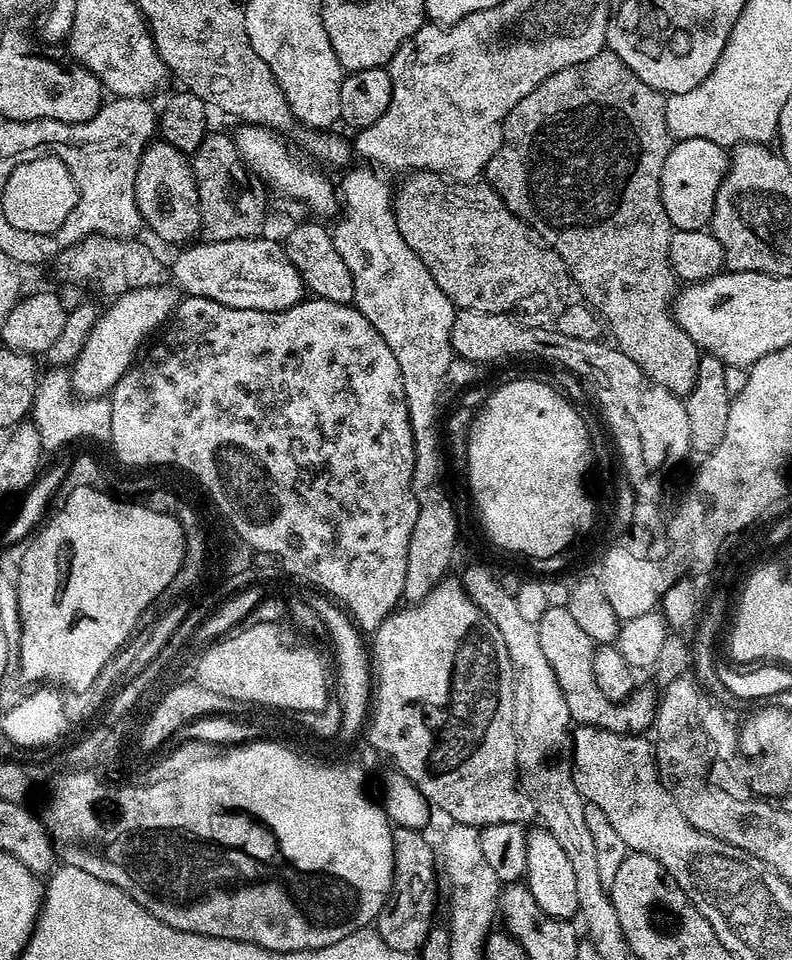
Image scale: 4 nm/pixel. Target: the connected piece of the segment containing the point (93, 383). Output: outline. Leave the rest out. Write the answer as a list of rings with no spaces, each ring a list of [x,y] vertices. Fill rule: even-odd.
[[[168,287],[139,288],[133,292],[124,292],[109,303],[112,305],[108,309],[104,308],[99,313],[96,324],[90,330],[81,348],[81,353],[78,354],[75,363],[70,368],[71,385],[81,397],[107,397],[117,382],[126,375],[129,368],[133,367],[141,351],[140,343],[156,327],[159,329],[165,323],[163,320],[167,316],[173,315],[178,303],[177,289]]]

